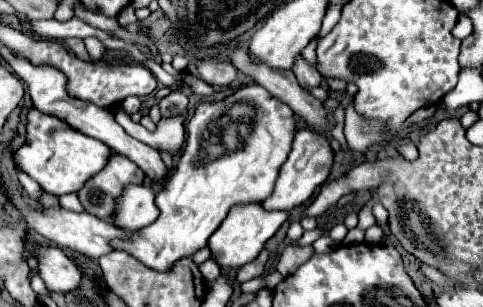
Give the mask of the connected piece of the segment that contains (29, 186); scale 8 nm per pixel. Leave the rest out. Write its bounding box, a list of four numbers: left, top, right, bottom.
[17,170,41,201]

